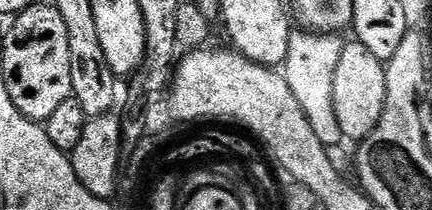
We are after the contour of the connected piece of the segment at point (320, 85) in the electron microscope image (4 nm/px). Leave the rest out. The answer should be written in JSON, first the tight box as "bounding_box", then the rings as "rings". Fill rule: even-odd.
{"bounding_box":[282,29,345,147],"rings":[[[296,29],[292,32],[288,56],[282,64],[282,74],[294,97],[298,97],[298,105],[302,105],[306,121],[310,121],[310,129],[314,129],[314,137],[318,137],[325,147],[339,144],[342,139],[338,117],[334,117],[334,69],[338,69],[338,57],[342,57],[344,45],[345,40],[339,34],[322,35],[319,31]]]}

